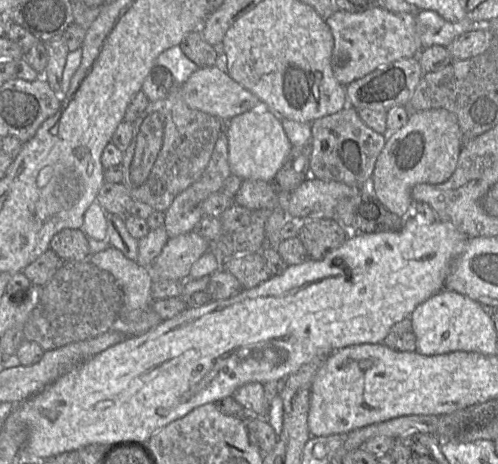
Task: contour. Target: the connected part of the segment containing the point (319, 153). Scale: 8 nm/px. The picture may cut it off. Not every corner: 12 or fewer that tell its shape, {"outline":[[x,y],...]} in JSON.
{"outline":[[357,109],[312,122],[310,175],[363,188],[387,138]]}

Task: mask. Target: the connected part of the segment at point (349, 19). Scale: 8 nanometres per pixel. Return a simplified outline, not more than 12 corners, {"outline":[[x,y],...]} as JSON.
{"outline":[[380,6],[326,19],[344,86],[423,49],[416,18]]}

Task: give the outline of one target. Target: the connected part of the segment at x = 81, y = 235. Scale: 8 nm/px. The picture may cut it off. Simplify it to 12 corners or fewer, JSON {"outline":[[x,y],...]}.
{"outline":[[63,229],[50,248],[66,262],[90,256],[82,229]]}

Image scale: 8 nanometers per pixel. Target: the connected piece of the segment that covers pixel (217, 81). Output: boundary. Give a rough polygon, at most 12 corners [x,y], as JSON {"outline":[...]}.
{"outline":[[221,66],[180,86],[190,108],[223,122],[263,108]]}

